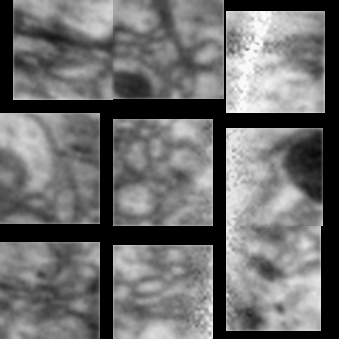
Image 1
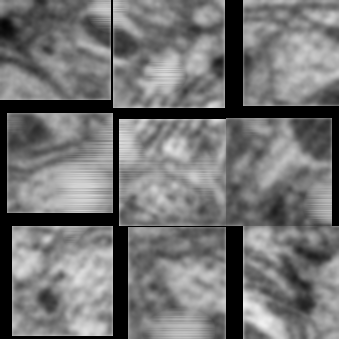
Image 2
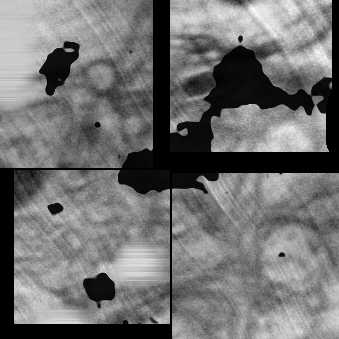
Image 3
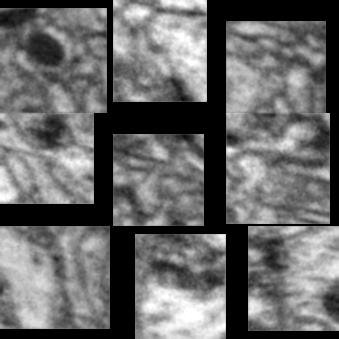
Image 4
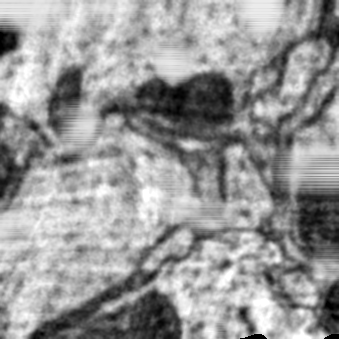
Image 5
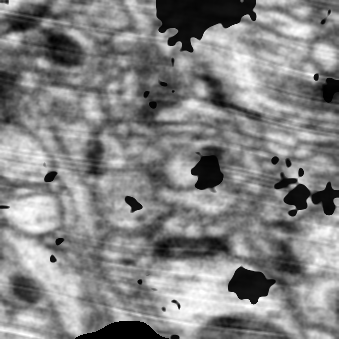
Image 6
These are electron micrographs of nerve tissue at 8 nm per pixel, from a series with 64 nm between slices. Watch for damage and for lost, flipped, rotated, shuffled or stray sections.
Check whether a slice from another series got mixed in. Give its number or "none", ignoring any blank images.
5

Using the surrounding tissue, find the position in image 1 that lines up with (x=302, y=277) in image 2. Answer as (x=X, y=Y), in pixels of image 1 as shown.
(x=256, y=289)

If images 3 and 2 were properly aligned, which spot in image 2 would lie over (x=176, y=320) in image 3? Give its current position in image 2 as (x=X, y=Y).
(x=189, y=263)

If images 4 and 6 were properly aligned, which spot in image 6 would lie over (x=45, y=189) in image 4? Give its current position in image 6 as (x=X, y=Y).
(x=83, y=216)

